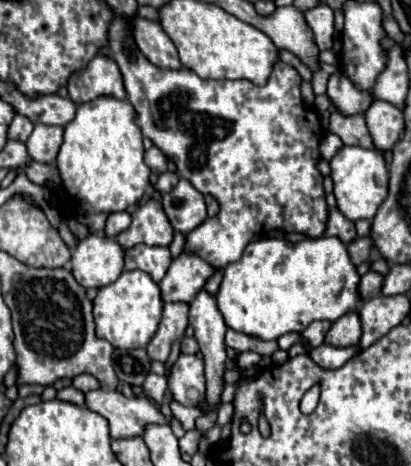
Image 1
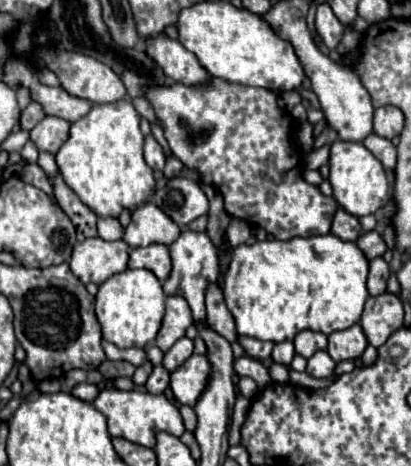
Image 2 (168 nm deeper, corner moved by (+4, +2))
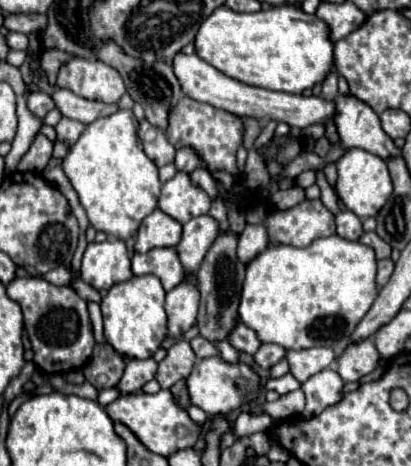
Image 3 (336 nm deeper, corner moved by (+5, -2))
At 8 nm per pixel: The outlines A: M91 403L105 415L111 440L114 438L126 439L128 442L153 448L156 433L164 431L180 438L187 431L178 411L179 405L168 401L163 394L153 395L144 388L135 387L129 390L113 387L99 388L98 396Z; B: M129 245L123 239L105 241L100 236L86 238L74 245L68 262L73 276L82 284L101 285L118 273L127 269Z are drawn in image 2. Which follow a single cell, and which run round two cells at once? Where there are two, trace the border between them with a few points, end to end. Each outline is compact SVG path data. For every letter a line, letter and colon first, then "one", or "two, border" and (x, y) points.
A: one
B: one

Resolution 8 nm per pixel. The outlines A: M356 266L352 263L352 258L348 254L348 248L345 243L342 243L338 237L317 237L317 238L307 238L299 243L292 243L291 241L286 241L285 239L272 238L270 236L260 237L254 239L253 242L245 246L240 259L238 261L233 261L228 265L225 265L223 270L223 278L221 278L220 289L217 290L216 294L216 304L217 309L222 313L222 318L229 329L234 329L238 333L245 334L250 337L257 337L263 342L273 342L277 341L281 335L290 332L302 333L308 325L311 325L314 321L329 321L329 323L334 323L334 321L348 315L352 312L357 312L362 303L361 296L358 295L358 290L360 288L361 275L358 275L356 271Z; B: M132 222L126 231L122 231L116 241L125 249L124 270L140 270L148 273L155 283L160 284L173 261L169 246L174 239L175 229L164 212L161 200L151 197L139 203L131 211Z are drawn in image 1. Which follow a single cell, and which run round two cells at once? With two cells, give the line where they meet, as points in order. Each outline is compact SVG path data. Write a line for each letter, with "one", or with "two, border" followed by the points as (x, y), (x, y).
A: one
B: two, border (168, 246), (138, 243), (125, 250)

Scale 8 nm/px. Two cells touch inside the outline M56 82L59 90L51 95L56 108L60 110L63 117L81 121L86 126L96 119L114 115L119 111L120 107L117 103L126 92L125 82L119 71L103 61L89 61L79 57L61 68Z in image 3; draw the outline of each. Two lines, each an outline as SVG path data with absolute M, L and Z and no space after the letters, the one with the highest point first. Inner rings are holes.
M76 57L59 71L56 85L85 99L118 103L126 92L119 71L103 61Z
M58 88L51 98L57 109L60 110L63 117L81 121L84 125L93 123L96 119L114 115L120 107L117 103L104 103L104 101L92 101L83 97L78 97L72 91Z

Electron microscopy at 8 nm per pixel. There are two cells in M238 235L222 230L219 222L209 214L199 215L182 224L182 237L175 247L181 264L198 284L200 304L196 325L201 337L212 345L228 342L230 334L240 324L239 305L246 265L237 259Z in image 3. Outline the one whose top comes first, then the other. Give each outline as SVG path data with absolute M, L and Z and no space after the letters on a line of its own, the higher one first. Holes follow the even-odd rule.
M209 214L195 216L182 224L182 237L175 249L192 282L196 282L197 270L221 232L219 222Z
M222 230L215 242L211 244L211 248L207 250L196 273L196 283L200 292L196 325L201 337L207 339L207 342L212 343L212 345L228 342L230 334L241 323L239 305L246 275L246 265L237 259L237 240L238 235Z

